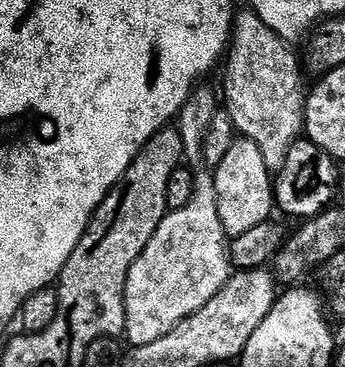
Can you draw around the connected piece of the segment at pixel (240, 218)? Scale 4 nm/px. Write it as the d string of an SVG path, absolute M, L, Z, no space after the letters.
M243 138L233 140L230 150L226 150L226 158L222 158L214 175L218 218L222 218L225 237L235 238L246 234L246 230L273 215L274 176L269 172L266 162L262 162L262 150L258 150L254 142Z

